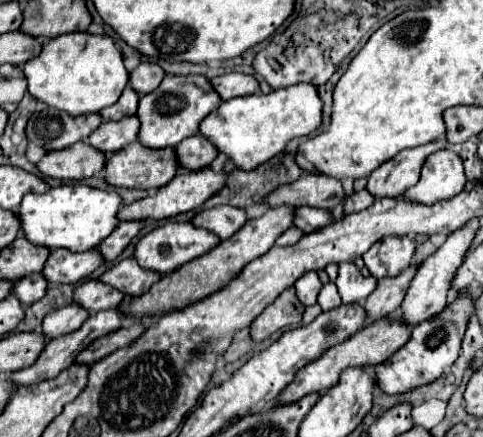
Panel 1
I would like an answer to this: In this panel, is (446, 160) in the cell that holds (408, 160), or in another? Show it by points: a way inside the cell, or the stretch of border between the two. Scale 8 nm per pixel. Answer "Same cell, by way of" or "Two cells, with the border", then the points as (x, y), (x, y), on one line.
Two cells, with the border (398, 198), (399, 195), (402, 195), (402, 192), (417, 184), (417, 181), (420, 179), (420, 172), (429, 155), (447, 149)

